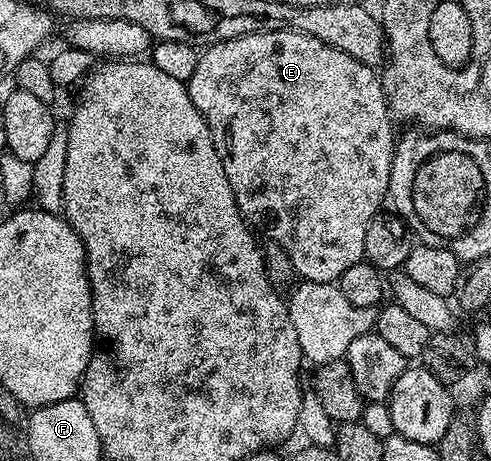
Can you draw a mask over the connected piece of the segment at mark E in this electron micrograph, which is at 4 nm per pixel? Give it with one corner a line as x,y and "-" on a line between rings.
279,29
269,33
247,33
207,46
200,53
198,67
194,67
194,75
190,75
186,84
190,99
194,99
194,107
198,107
210,127
218,159
222,159
222,167
226,167
226,179
230,179
230,187
234,191
240,214
249,226
257,230
265,229
268,232
267,240
276,241
278,247
282,247
282,251
290,255
290,263
294,263
297,274
303,280
331,285
339,282
342,271
347,271
354,267
354,263
364,260
366,227
370,227
370,219
374,219
374,215
381,212
383,205
380,204
383,201
385,204
388,197
392,156
398,144
398,137
392,134
394,118
388,112
388,98
384,95
384,87
373,66
363,65
358,59
322,43
322,39
314,39
293,29

